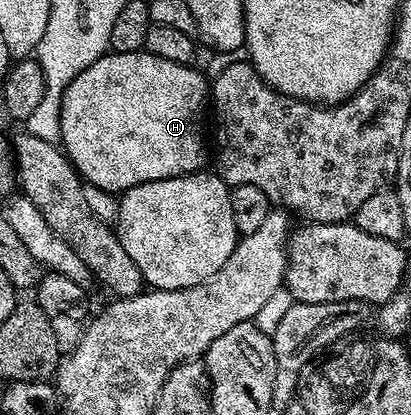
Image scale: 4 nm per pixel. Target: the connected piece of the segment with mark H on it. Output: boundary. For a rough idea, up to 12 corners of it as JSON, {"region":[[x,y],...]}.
{"region":[[109,51],[66,87],[62,148],[119,195],[201,172],[210,81]]}

